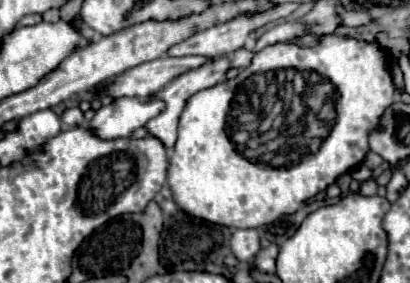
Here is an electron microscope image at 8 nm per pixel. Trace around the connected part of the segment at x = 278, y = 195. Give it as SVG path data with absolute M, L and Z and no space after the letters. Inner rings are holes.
M328 35L322 37L316 47L284 43L264 47L254 55L252 65L246 71L240 71L236 79L198 91L188 99L180 115L178 141L168 165L168 185L174 203L190 217L238 229L262 227L274 223L282 215L296 213L306 199L324 191L340 175L362 163L364 155L370 151L368 133L378 127L384 109L394 103L394 91L388 71L388 53L376 43ZM296 75L302 75L302 79L312 83L312 95L294 91L292 79Z

